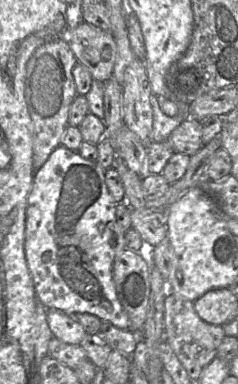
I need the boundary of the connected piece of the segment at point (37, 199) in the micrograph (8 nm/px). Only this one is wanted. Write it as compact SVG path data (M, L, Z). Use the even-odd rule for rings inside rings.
M58 146L36 172L28 196L25 218L25 256L41 304L68 315L90 313L116 327L131 329L118 300L112 274L115 257L126 248L125 230L115 218L116 201L105 183L105 170L64 146Z

